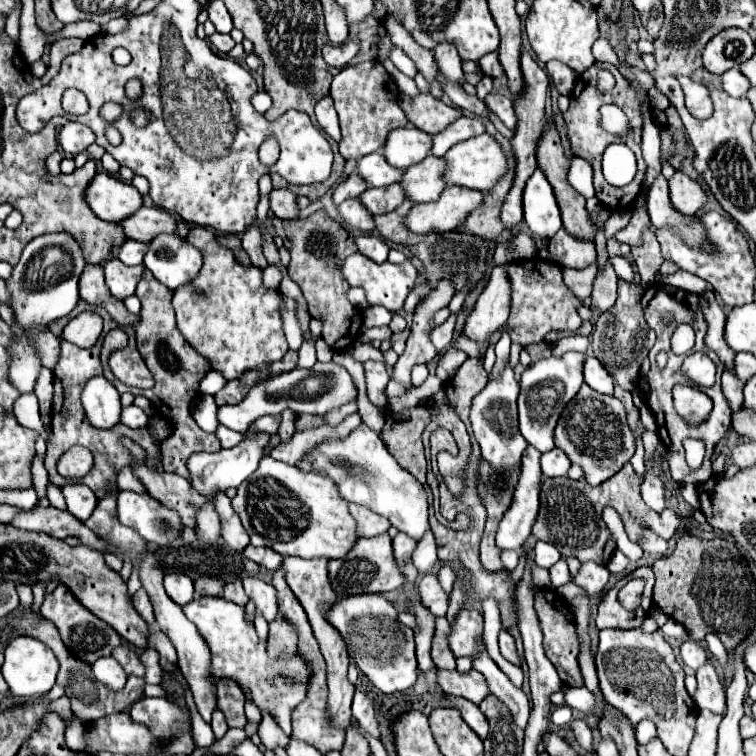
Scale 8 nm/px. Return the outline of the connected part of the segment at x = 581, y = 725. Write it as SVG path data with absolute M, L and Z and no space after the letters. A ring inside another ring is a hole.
M578 718L578 720L572 720L570 726L572 726L572 732L574 732L578 744L590 752L590 748L592 748L592 732L590 732L588 724Z

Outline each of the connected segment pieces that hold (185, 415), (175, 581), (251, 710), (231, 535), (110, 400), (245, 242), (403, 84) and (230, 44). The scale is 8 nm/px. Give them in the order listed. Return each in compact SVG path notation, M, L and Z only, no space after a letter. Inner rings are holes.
M144 272L144 278L136 288L136 296L142 302L140 322L134 326L138 350L156 380L156 386L152 390L144 390L140 394L152 402L154 410L160 416L174 424L172 436L160 442L162 460L188 460L194 452L218 452L220 440L200 430L190 414L192 400L200 394L200 380L212 370L210 362L204 360L196 350L192 350L192 346L178 332L172 308L172 290L164 288L156 278L152 278L152 272Z
M166 574L164 588L178 606L186 606L194 598L194 584L186 574Z
M246 697L246 702L244 705L245 715L247 720L250 722L260 723L262 720L262 715L258 707Z
M216 494L216 512L220 514L220 522L222 522L222 538L224 542L232 548L232 550L238 550L242 552L248 544L250 544L250 538L248 538L248 532L244 530L238 514L234 512L232 504L230 504L230 498L226 494Z
M104 376L88 380L82 390L82 404L96 428L112 428L120 422L120 394Z
M254 223L244 232L242 238L242 247L249 255L251 264L264 269L268 266L266 257L263 254L261 245L261 233L258 224Z
M384 62L384 68L386 68L386 70L392 74L392 78L398 82L400 92L404 92L404 94L408 94L408 96L416 96L416 94L418 94L418 88L416 88L414 80L408 78L408 76L404 76L392 62Z
M214 32L212 36L210 36L210 42L220 50L220 52L230 52L232 48L234 48L234 40L232 40L232 36L230 34L220 34L220 32Z

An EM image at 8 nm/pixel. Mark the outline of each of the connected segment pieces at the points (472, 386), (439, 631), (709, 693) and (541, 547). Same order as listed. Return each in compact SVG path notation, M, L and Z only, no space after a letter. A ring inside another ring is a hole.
M468 358L460 366L456 376L445 384L448 402L456 410L456 414L464 420L464 424L468 426L468 432L472 432L470 422L468 422L468 412L470 412L472 398L486 386L486 382L488 382L488 374L482 366L482 360Z
M436 620L434 640L432 640L432 660L440 670L454 670L456 658L452 650L448 650L448 622Z
M704 664L696 670L698 690L694 694L694 702L698 708L706 708L714 714L724 714L726 710L726 694L720 684L720 678L712 664Z
M536 542L534 546L534 562L542 568L550 568L552 564L556 564L560 560L560 552L556 550L556 546L548 544L548 542Z

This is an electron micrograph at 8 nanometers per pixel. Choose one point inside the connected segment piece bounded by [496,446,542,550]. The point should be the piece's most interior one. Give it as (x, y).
(516, 526)

